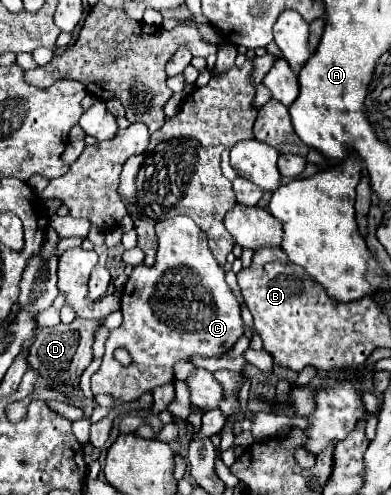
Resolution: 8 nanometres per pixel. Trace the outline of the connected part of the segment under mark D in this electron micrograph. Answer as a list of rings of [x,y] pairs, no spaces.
[[[75,318],[71,324],[59,324],[59,326],[53,326],[53,328],[41,328],[37,332],[37,338],[29,346],[27,362],[29,362],[31,368],[37,368],[41,378],[47,380],[47,388],[57,384],[59,380],[71,380],[73,386],[79,384],[81,372],[93,360],[91,344],[93,344],[93,336],[95,336],[97,324],[101,324],[101,320]]]

